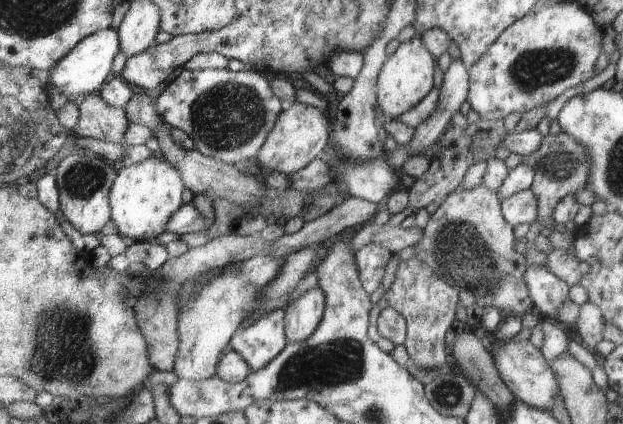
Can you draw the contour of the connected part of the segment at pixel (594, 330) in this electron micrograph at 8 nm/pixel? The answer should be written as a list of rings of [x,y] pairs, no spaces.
[[[587,301],[581,305],[580,317],[576,323],[576,337],[589,351],[594,351],[594,347],[604,340],[604,325],[606,319],[598,305]]]

